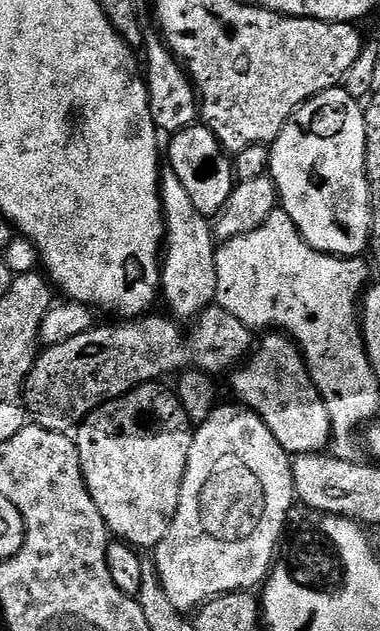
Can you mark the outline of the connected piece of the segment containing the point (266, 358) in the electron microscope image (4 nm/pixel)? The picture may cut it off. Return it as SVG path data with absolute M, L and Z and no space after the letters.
M275 333L268 334L264 339L267 340L260 347L258 344L257 350L250 356L249 362L235 373L237 375L231 383L231 387L235 390L236 397L243 402L240 404L246 410L254 412L263 419L277 441L283 439L283 443L287 443L289 456L317 455L326 452L330 448L327 446L330 445L331 433L333 434L329 409L325 409L325 401L319 396L311 374L307 372L307 363L303 360L302 351L291 342L290 338L280 337Z

